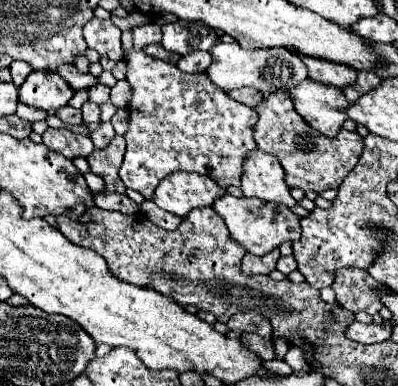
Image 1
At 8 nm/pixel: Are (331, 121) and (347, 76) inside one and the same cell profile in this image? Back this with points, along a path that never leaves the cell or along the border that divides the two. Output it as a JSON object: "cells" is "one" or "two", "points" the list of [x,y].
{"cells":"two","points":[[308,77],[311,78],[311,80],[314,80],[315,82],[321,82],[321,84],[336,86],[338,89],[344,91]]}

